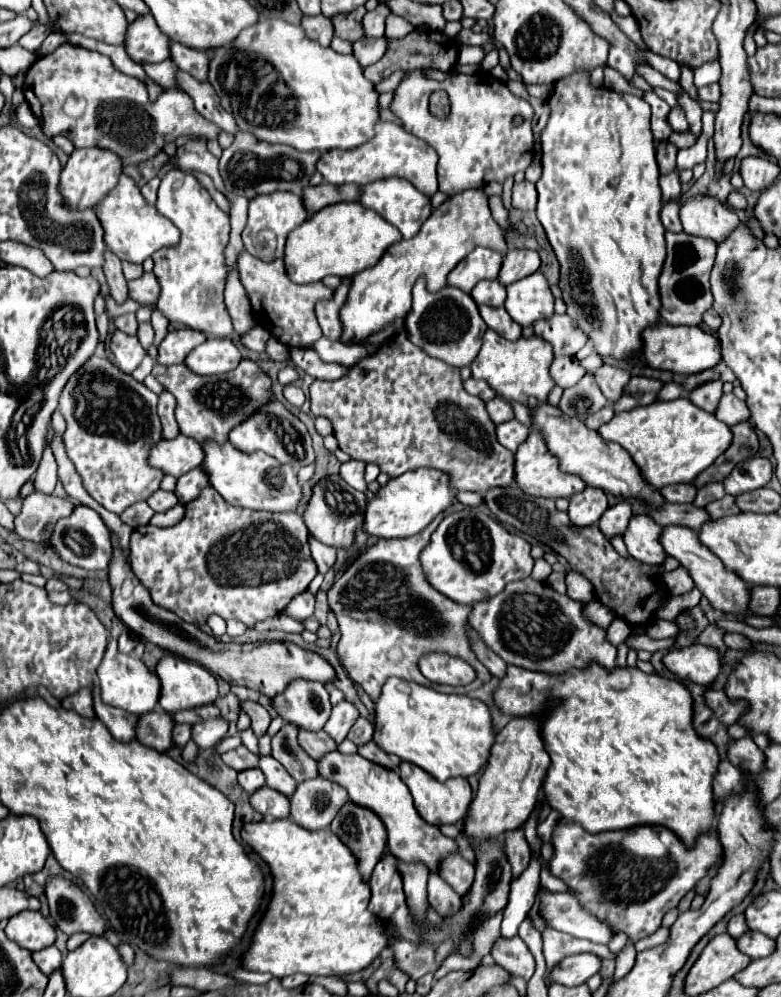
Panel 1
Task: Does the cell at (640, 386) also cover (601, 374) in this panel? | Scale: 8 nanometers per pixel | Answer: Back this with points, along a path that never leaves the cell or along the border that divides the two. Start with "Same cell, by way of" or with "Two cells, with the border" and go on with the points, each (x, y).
Two cells, with the border (613, 406), (614, 403), (617, 403), (621, 399), (621, 394), (624, 394), (625, 386), (628, 385), (631, 377)

